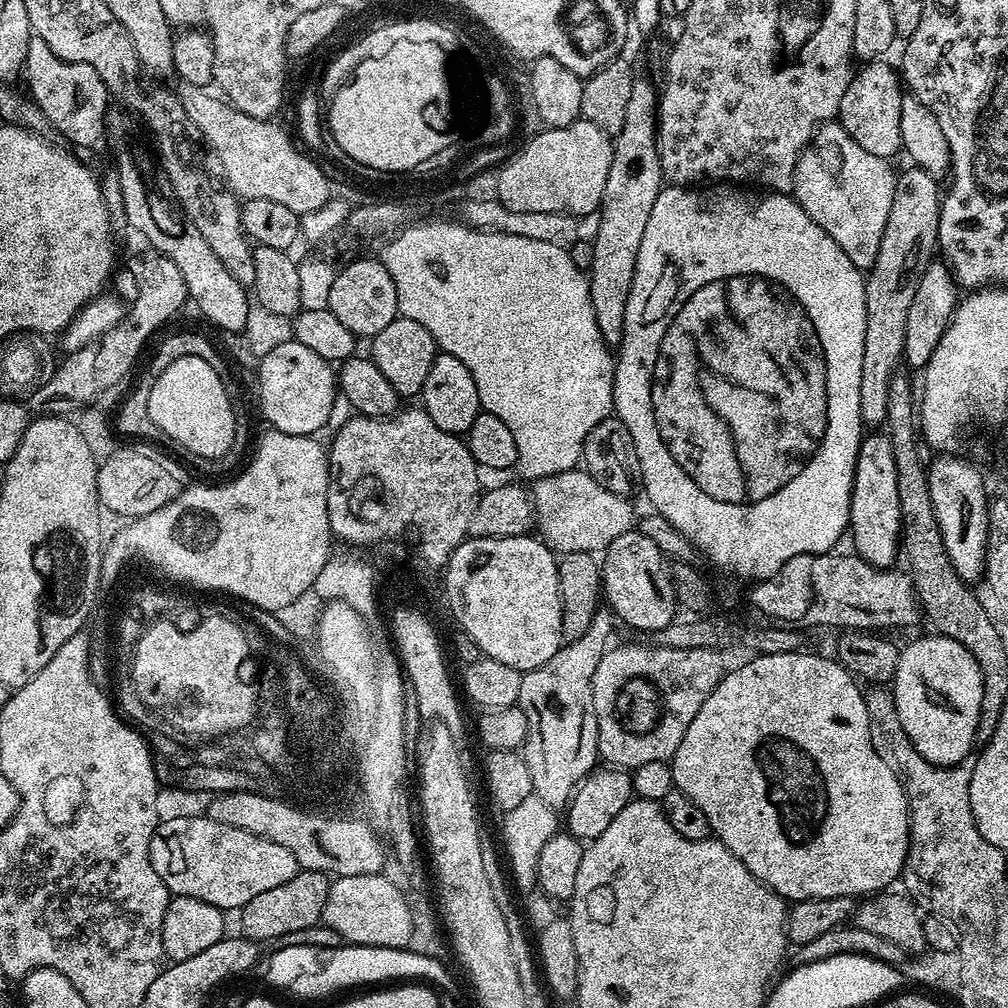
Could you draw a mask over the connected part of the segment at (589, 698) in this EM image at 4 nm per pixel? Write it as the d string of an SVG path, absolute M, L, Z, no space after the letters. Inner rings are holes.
M607 606L597 608L594 622L590 622L590 630L582 634L582 638L569 640L542 666L523 673L522 686L518 707L525 712L528 730L526 740L522 745L522 755L530 770L533 795L536 795L553 810L563 809L576 790L577 785L597 765L599 752L597 750L597 715L594 714L594 694L592 679L594 670L598 670L598 662L602 662L605 652L610 647L608 639L612 636L612 627L617 627L618 621Z

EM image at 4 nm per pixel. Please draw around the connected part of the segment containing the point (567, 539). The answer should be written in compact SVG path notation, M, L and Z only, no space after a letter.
M573 470L533 480L530 484L534 524L545 544L553 553L603 553L618 534L633 531L634 516L625 497L606 490L589 472Z

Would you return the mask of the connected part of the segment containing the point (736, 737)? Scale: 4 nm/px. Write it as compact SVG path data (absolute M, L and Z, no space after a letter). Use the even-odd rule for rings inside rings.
M808 651L766 654L725 671L710 698L702 702L702 710L694 714L694 722L690 722L682 742L678 742L678 750L670 761L672 782L675 791L686 794L686 798L690 798L690 802L696 803L702 814L706 814L706 822L710 822L712 827L712 836L726 845L740 859L742 866L754 874L754 878L783 896L785 901L839 896L864 898L895 885L892 883L901 879L908 857L908 796L904 793L897 769L887 759L884 761L872 745L872 720L868 717L864 692L856 677L845 670L839 660L827 660Z

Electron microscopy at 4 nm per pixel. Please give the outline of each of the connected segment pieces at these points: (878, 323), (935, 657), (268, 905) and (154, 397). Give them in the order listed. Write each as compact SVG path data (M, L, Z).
M908 166L905 172L901 171L897 175L894 202L890 205L890 218L886 218L886 230L882 230L878 258L874 258L874 266L866 272L866 330L862 342L860 418L863 427L868 430L880 430L887 425L890 382L897 371L896 366L900 366L904 359L910 302L914 299L920 276L938 252L936 239L942 188L936 184L939 184L937 177L915 166Z
M931 635L920 636L900 648L898 670L890 687L898 710L898 722L902 722L902 730L906 730L914 750L918 750L926 762L954 768L963 765L964 759L974 752L978 710L982 706L982 674L978 662L974 662L970 650L966 650L962 642L954 642L949 636Z
M297 871L290 882L282 882L274 890L266 890L257 894L239 909L239 931L247 939L257 942L271 942L286 934L294 934L298 930L306 930L310 926L321 923L324 919L324 903L330 880L323 872Z
M198 357L178 358L178 360L171 363L170 366L166 366L166 370L162 370L162 374L154 382L154 386L148 389L148 417L154 422L157 433L164 435L165 432L174 443L181 444L186 451L193 452L194 455L200 456L199 459L201 461L218 460L230 450L230 446L234 442L237 409L235 407L232 408L232 402L234 402L233 397L228 394L227 386L224 385L224 379L214 372L213 367L210 366L208 362L204 362Z

